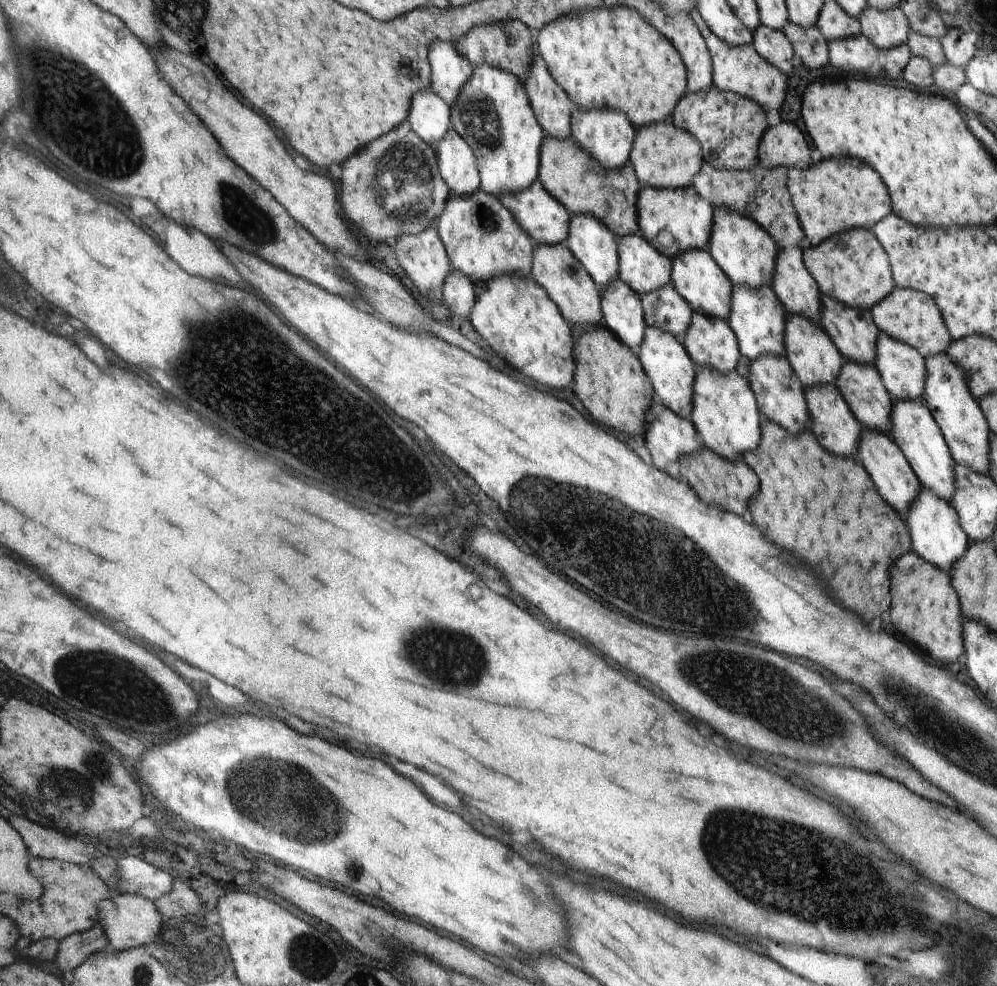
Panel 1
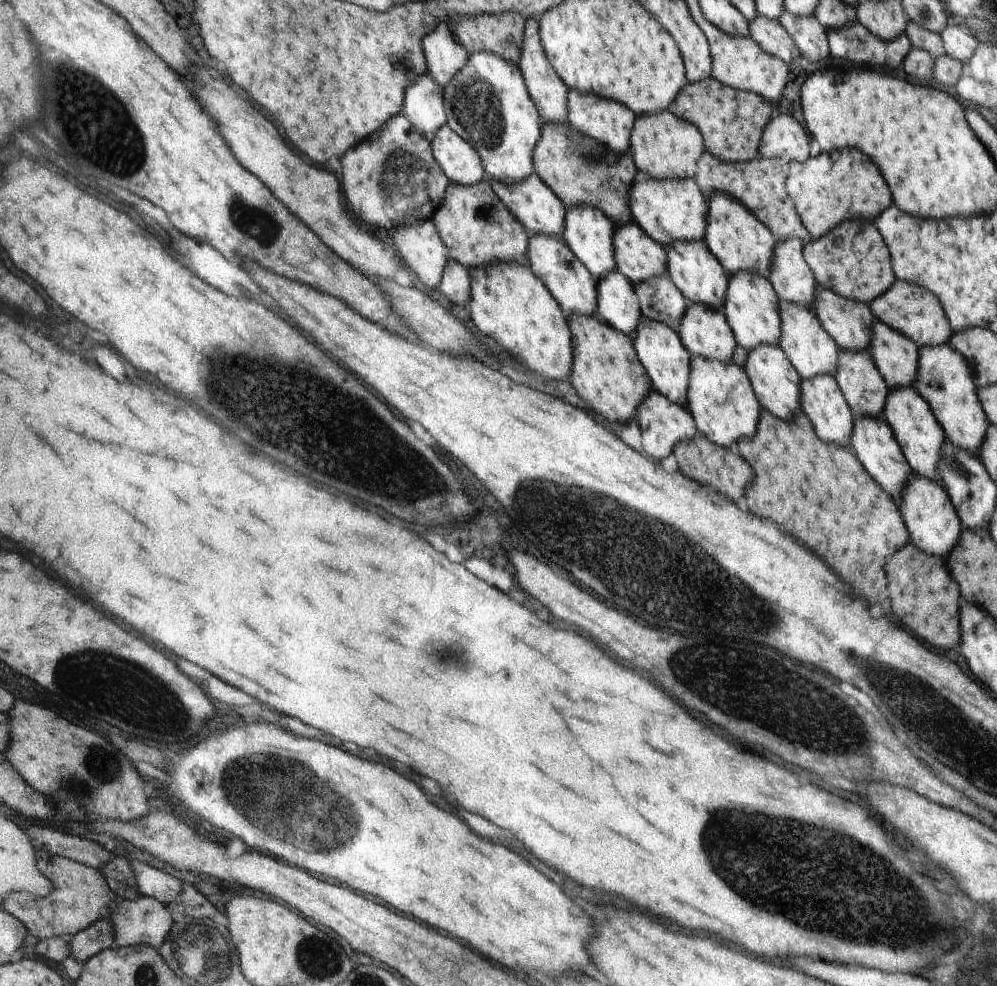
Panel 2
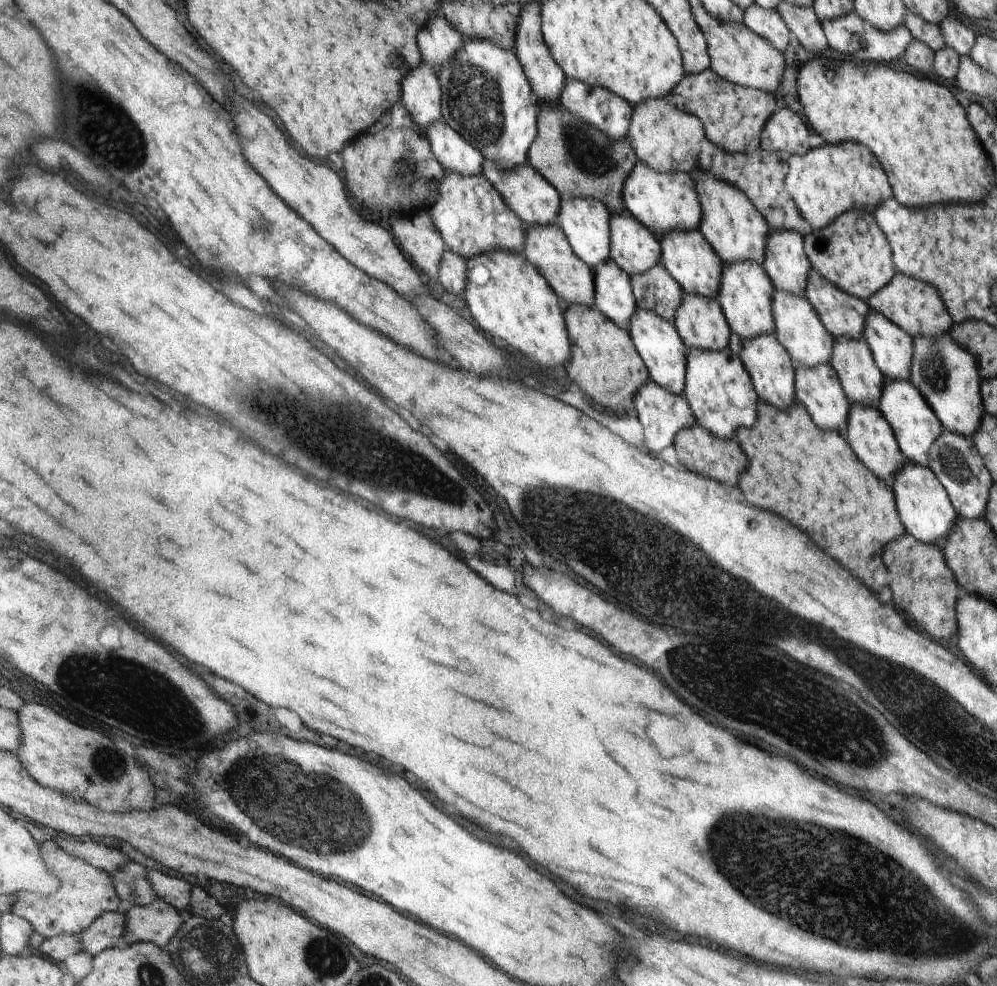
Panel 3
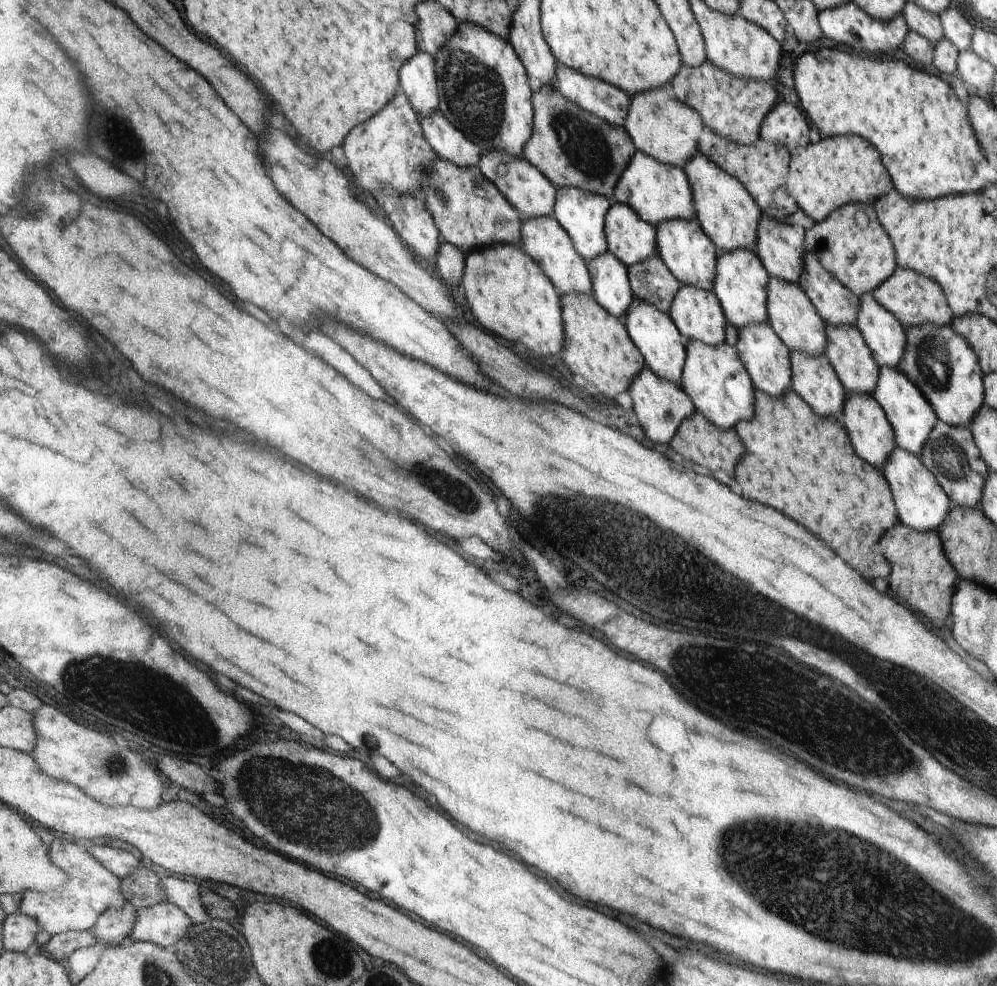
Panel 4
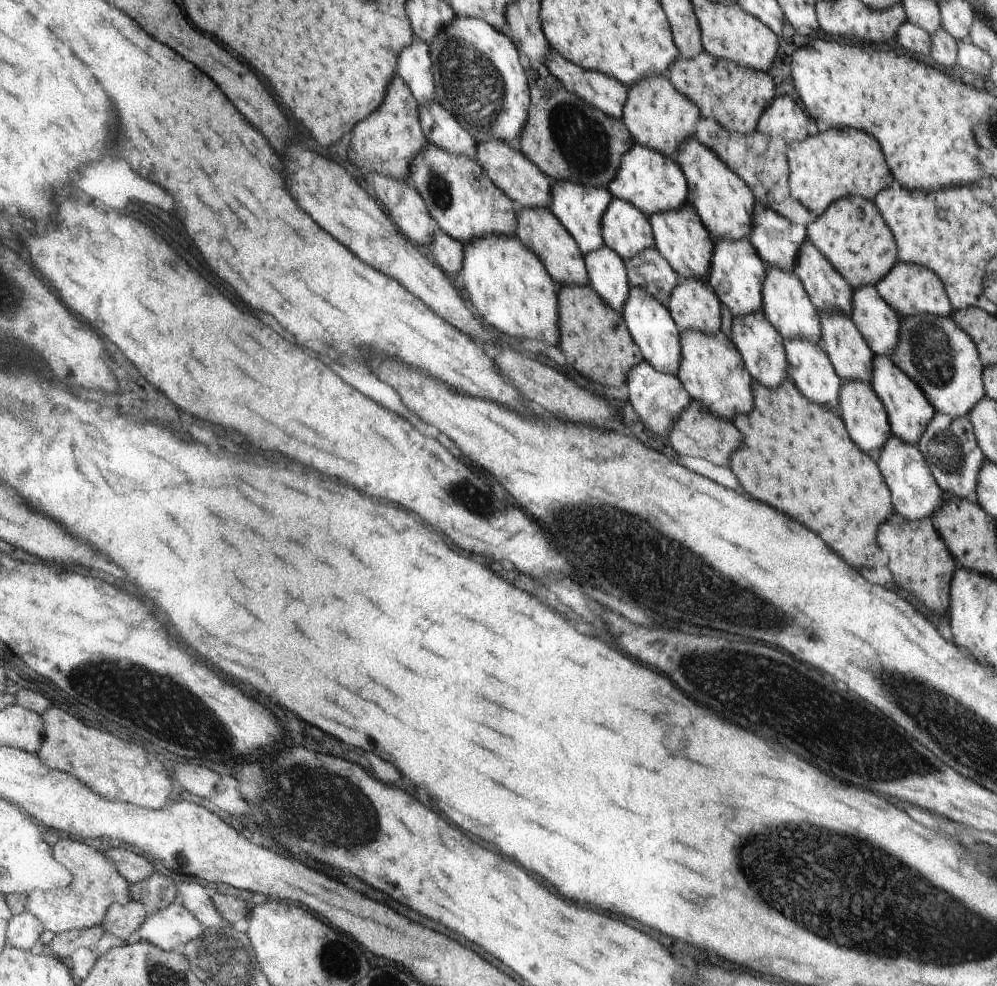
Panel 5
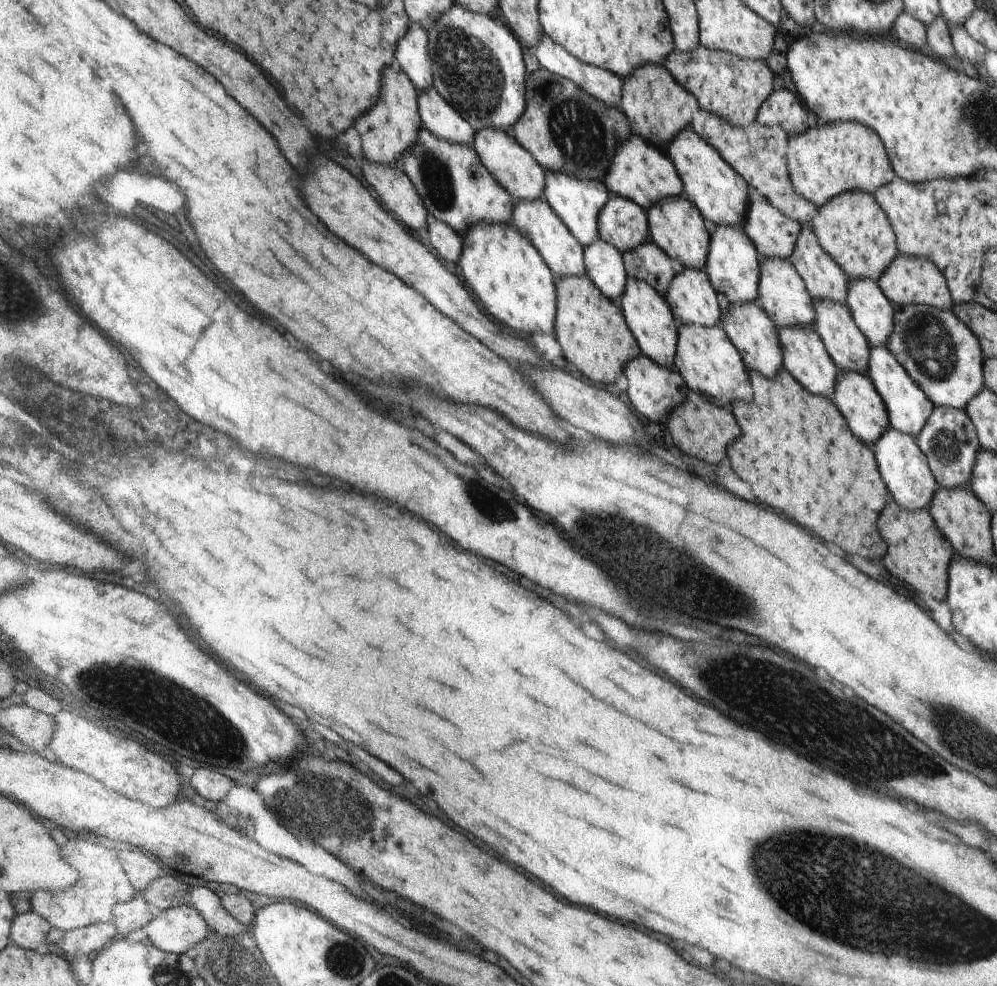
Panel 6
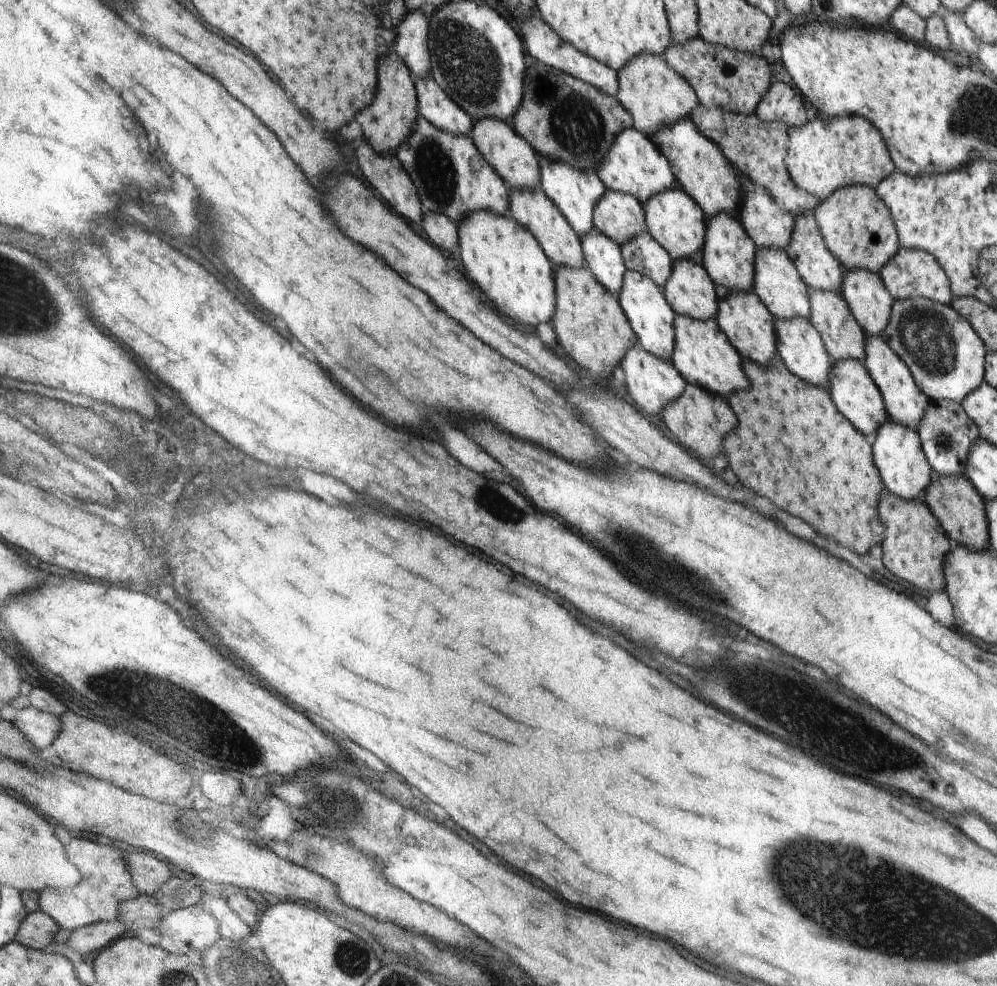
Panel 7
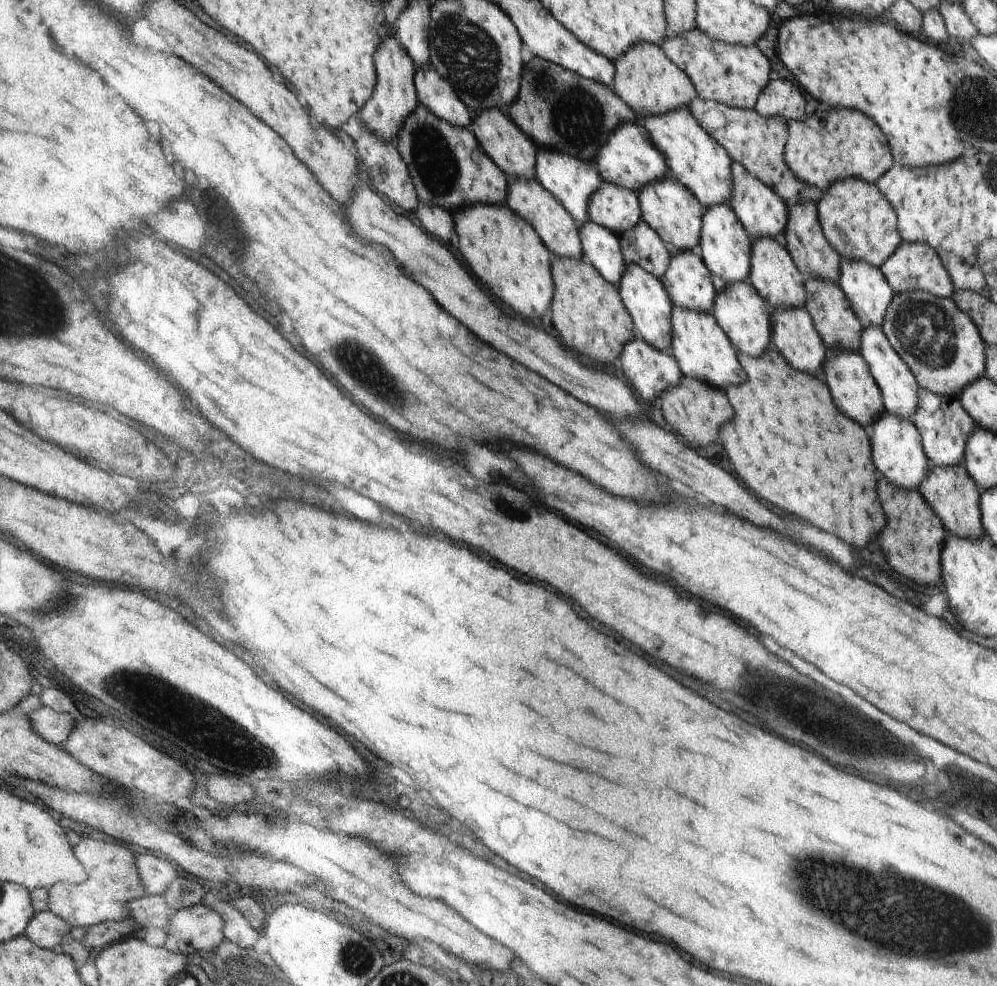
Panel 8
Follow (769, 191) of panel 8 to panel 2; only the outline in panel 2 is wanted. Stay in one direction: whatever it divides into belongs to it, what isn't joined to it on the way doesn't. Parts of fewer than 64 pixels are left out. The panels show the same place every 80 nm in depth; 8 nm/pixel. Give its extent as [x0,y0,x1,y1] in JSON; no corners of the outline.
[768,239,818,310]

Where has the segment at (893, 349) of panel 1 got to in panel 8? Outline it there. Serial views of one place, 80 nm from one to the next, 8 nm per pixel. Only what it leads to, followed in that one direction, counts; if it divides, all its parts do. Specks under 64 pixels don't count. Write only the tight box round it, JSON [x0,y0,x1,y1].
[837,258,896,327]

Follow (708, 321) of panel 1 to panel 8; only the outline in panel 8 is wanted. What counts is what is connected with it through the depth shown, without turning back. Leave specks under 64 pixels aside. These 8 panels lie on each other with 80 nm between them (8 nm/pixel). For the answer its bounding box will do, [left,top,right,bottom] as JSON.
[661,250,717,313]

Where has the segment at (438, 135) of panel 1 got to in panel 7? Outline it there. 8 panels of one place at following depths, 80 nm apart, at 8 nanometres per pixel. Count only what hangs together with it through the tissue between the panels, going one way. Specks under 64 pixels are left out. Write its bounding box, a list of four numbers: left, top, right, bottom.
[392,9,432,80]

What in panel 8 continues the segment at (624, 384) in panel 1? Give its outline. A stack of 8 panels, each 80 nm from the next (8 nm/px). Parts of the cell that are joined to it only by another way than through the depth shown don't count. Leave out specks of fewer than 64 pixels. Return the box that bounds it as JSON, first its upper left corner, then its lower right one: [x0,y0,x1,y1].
[553,257,636,362]

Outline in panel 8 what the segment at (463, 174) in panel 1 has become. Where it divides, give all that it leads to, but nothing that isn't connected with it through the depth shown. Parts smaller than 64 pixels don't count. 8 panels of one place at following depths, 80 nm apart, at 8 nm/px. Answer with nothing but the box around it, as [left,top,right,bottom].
[416,64,472,127]

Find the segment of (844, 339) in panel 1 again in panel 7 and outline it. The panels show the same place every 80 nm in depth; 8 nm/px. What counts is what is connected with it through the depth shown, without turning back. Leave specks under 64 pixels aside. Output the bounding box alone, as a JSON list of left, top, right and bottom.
[785,211,844,291]

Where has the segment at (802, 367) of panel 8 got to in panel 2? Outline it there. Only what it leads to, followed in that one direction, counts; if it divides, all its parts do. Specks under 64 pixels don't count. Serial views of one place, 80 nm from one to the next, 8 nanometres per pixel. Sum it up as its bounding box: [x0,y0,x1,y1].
[801,371,856,446]

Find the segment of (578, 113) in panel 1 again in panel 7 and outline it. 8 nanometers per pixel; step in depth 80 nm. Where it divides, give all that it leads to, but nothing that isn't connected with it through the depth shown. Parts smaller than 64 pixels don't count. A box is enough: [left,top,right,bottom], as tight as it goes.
[519,7,620,96]

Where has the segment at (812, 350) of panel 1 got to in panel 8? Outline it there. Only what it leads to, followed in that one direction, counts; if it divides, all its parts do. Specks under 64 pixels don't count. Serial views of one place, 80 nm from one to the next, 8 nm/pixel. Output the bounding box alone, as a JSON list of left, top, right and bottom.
[746,237,806,309]

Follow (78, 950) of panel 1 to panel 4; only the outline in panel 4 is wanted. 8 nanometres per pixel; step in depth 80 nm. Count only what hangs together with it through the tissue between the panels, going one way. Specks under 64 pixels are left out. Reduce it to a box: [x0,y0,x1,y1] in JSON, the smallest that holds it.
[92,903,136,946]

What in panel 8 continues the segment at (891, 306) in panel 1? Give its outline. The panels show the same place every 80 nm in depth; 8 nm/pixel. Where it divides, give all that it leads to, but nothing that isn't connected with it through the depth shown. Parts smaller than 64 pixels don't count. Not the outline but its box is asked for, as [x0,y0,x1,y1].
[879,240,955,298]

